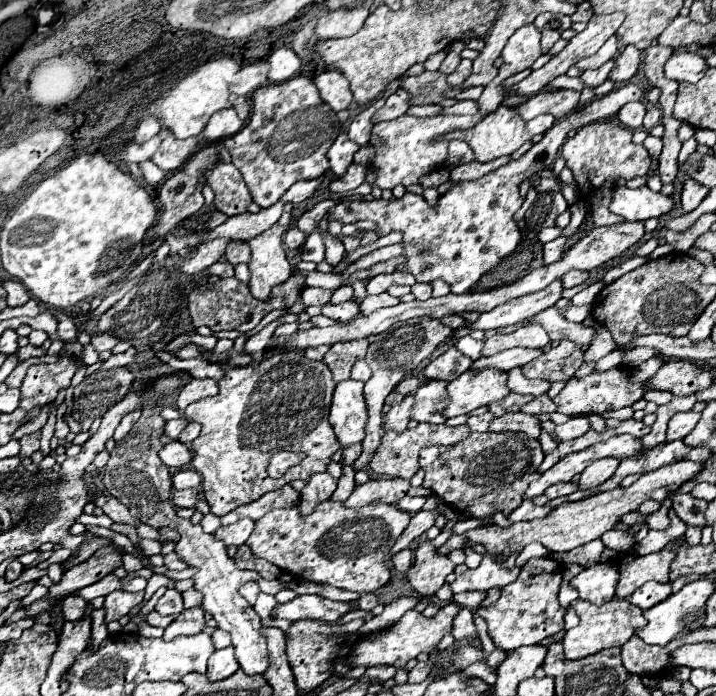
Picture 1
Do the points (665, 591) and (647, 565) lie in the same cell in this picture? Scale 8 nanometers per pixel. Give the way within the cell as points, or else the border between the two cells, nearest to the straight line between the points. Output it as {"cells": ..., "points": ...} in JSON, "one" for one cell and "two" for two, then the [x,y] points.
{"cells":"two","points":[[628,599],[637,589],[640,589],[643,585],[645,585],[645,583],[651,581],[656,581],[657,583],[669,582]]}

